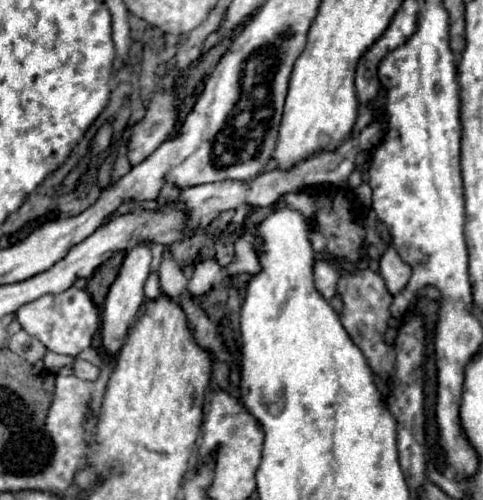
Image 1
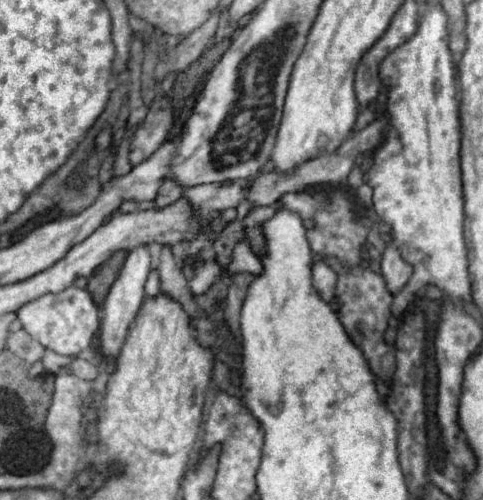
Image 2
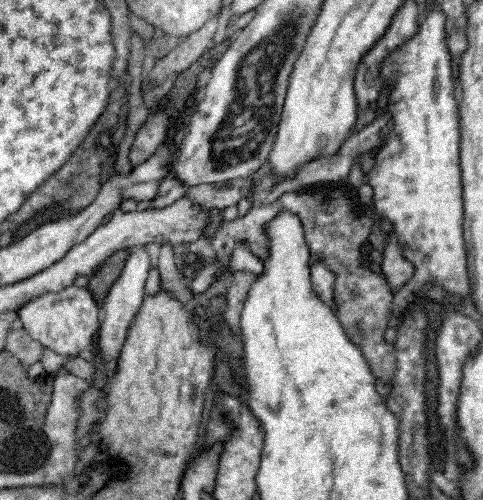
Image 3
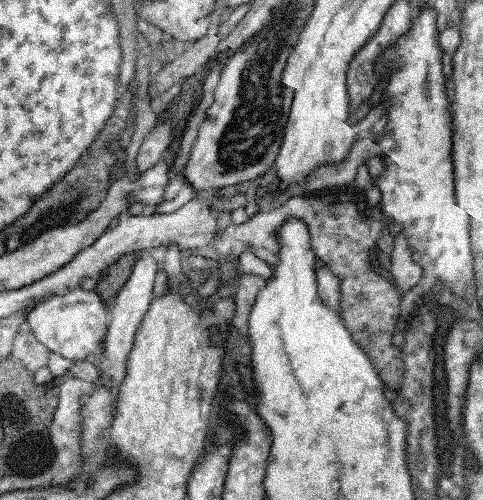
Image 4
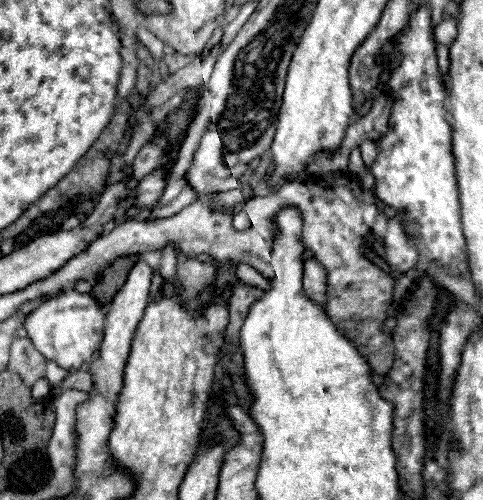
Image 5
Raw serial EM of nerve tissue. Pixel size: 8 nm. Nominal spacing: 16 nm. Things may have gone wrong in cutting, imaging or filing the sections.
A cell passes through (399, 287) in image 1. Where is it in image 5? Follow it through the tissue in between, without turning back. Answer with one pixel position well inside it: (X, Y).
(401, 257)

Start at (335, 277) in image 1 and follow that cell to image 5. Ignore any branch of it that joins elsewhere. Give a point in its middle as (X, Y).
(315, 280)

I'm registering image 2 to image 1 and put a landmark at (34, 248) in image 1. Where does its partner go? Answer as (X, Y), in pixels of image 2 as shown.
(34, 248)

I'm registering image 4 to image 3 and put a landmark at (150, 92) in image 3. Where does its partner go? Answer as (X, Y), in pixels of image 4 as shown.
(157, 96)

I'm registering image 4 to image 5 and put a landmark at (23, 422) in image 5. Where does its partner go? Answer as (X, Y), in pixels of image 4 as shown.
(24, 406)

